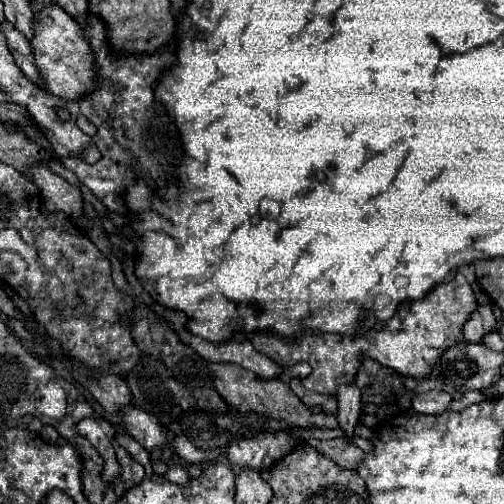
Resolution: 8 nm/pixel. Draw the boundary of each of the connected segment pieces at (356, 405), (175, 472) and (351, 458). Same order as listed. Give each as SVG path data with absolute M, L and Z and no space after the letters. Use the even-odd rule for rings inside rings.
M343 384L337 388L337 418L339 426L347 432L347 436L353 436L353 428L359 420L359 410L361 410L361 392L359 388L351 384Z
M171 466L171 468L163 474L163 478L167 478L169 482L175 482L175 484L187 484L187 482L189 482L189 476L187 476L187 472L185 472L181 466Z
M347 438L325 440L323 444L319 442L317 450L323 452L333 462L337 462L341 468L349 468L349 470L353 470L361 462L361 456L363 456L363 452L357 446L353 446Z

